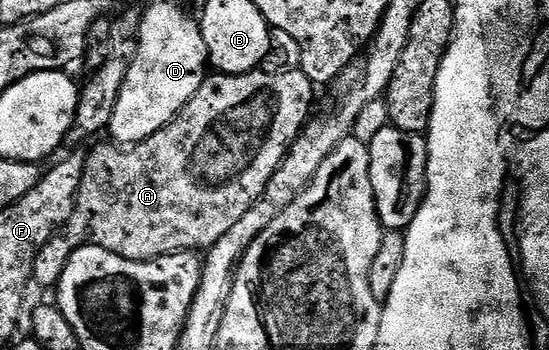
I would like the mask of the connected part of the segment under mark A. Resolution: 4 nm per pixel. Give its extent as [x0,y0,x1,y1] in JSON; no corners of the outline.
[32,69,314,289]

